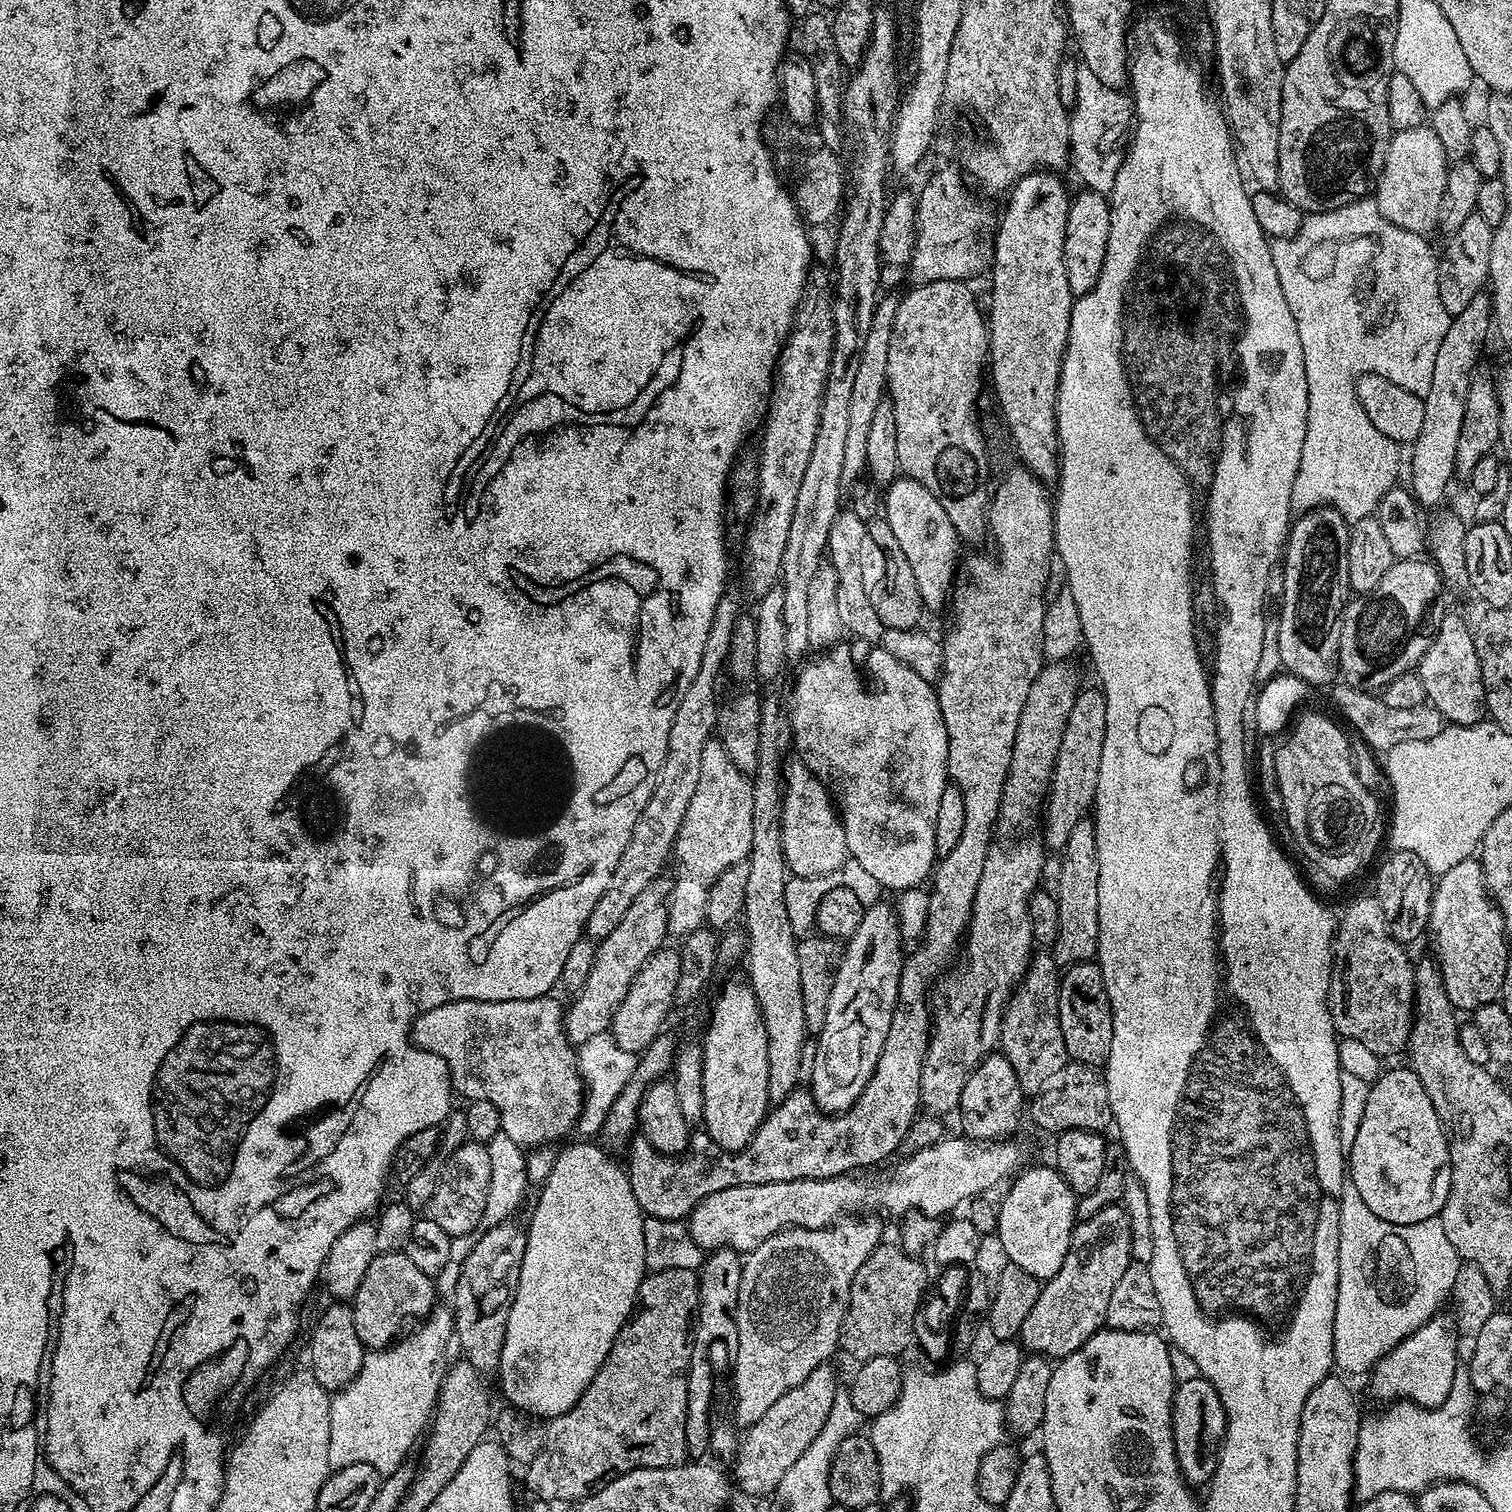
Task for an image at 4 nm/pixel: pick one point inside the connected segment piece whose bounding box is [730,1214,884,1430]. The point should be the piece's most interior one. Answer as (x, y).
(793, 1295)

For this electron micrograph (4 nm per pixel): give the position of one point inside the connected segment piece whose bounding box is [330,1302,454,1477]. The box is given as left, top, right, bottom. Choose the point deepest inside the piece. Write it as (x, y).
(376, 1419)

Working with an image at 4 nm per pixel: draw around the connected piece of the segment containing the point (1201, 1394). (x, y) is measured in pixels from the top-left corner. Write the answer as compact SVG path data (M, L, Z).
M1203 1376L1193 1378L1191 1382L1176 1385L1176 1393L1172 1395L1172 1429L1174 1430L1174 1448L1180 1463L1180 1472L1189 1485L1207 1485L1216 1473L1216 1462L1220 1445L1224 1443L1224 1432L1228 1428L1228 1415L1222 1406L1222 1398L1218 1398L1218 1390Z

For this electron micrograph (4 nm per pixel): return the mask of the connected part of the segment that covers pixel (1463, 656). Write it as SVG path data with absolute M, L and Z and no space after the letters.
M1458 613L1439 617L1430 646L1418 665L1422 686L1426 686L1427 703L1437 708L1449 725L1470 726L1485 719L1488 703L1482 682L1482 666L1478 650L1474 650L1473 629Z

